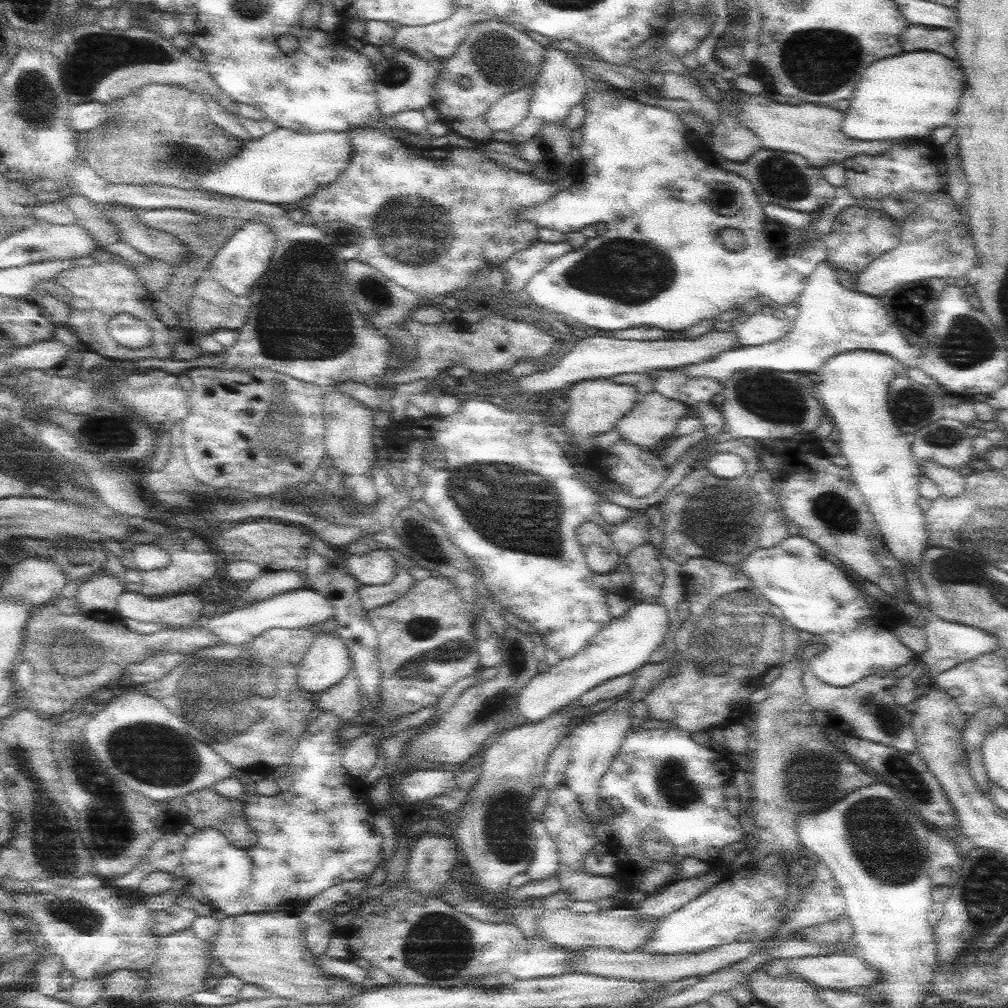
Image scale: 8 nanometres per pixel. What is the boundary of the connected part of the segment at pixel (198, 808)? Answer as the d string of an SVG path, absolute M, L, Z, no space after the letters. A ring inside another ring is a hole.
M214 786L185 795L187 818L196 829L217 828L230 843L247 849L257 839L244 813L244 798L228 799L220 796Z

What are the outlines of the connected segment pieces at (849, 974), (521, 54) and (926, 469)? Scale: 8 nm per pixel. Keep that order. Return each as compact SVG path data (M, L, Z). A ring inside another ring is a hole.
M832 953L827 955L814 955L807 957L777 958L771 959L767 968L770 976L795 976L803 978L821 988L838 989L846 991L853 986L867 986L872 988L879 983L879 972L864 962L861 956L856 954Z
M498 19L480 21L469 30L456 54L445 62L431 106L438 110L439 120L450 131L476 142L488 142L495 131L485 119L490 107L510 92L533 86L544 61L545 46L514 28L510 22Z
M928 460L921 466L925 480L940 487L942 494L947 497L960 496L965 491L967 475L952 468L940 466L934 460Z

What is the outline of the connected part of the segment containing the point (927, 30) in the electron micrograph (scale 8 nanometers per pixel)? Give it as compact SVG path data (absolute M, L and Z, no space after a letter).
M910 24L900 36L902 48L906 52L928 49L957 60L958 54L953 45L954 39L955 30L923 24Z

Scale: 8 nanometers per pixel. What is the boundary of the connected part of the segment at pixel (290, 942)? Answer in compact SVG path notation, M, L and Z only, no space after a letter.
M278 908L274 912L258 912L242 914L240 916L221 915L220 930L216 940L212 941L211 957L228 969L229 974L241 978L246 984L257 984L272 992L273 996L292 1000L294 1004L322 1004L337 1005L342 1001L349 1001L361 991L360 986L355 986L344 977L326 974L308 949L304 935L304 926L298 914L285 908Z

